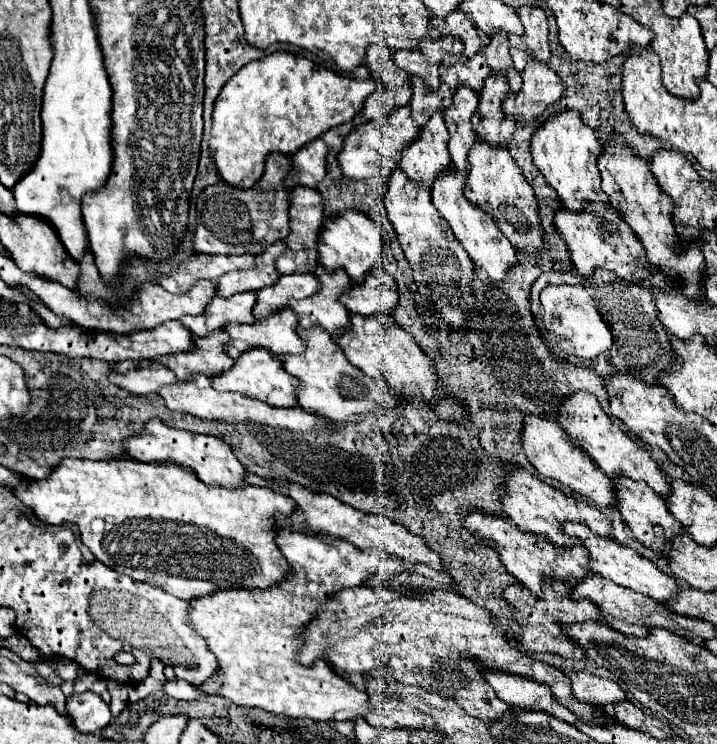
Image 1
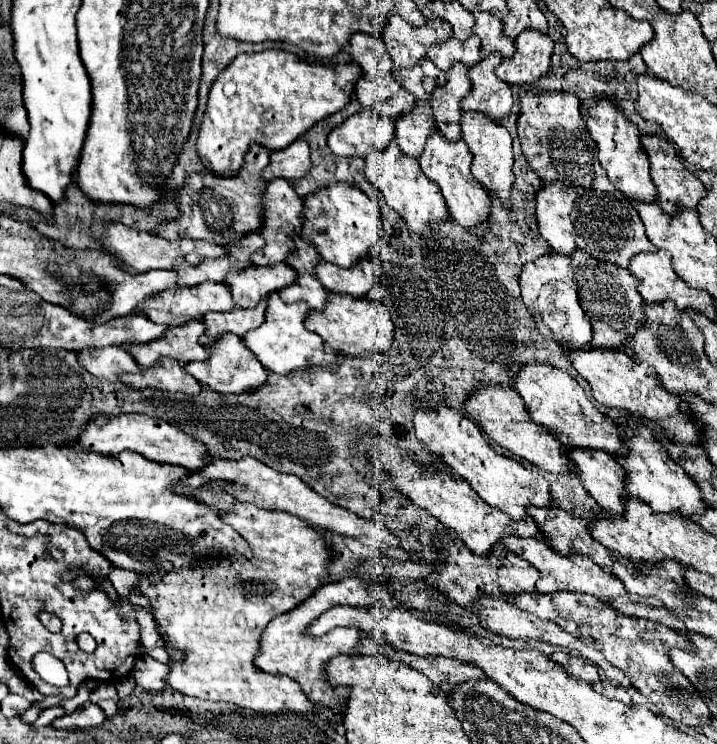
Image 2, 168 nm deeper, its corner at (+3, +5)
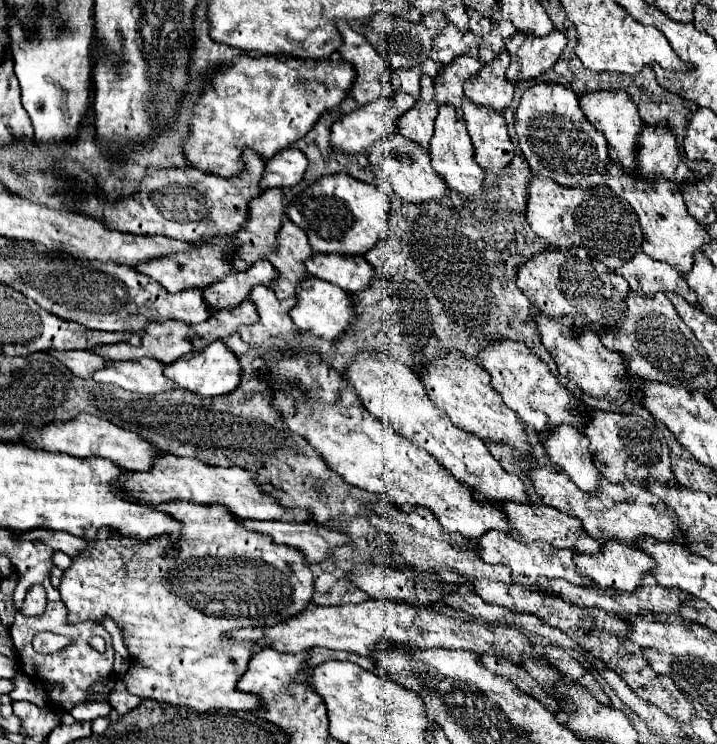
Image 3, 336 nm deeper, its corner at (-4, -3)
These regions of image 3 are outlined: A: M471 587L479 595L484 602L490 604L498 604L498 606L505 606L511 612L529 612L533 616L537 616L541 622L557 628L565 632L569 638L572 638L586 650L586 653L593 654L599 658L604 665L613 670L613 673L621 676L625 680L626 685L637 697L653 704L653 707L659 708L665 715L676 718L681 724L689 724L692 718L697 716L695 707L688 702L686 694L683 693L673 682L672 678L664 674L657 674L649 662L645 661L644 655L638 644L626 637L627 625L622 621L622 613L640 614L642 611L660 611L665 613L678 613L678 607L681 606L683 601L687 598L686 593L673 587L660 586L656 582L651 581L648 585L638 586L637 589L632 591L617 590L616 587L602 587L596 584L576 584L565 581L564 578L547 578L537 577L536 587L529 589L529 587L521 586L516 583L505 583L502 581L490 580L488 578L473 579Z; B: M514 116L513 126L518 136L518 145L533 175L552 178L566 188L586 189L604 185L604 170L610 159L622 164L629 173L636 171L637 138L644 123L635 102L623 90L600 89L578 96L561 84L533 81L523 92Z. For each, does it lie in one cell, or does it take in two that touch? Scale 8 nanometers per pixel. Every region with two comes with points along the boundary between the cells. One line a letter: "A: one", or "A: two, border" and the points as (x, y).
A: two, border (535, 588), (577, 605), (594, 605), (620, 615)
B: two, border (578, 96), (578, 105), (584, 117), (606, 140), (608, 156), (610, 158)

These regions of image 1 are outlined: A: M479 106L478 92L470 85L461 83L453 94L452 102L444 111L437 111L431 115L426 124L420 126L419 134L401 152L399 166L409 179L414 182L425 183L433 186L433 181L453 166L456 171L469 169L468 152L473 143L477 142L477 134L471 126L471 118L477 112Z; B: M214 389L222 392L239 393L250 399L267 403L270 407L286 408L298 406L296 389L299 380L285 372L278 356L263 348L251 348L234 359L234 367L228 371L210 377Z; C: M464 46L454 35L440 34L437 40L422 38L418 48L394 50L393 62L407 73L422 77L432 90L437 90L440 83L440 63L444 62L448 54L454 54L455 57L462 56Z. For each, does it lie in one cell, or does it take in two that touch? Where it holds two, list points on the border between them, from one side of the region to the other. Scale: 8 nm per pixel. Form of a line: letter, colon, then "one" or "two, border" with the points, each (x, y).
A: two, border (442, 111), (444, 125), (448, 131), (446, 147), (451, 165)
B: one
C: one

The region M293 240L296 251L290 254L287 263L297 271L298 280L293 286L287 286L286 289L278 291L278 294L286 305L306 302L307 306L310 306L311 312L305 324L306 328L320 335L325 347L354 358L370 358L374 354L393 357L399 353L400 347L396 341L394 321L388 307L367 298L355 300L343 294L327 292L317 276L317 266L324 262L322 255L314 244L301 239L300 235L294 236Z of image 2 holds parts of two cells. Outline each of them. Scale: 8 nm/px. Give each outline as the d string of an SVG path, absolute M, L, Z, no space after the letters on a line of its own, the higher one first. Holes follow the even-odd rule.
M300 235L294 236L296 251L290 254L288 265L298 273L298 280L293 286L278 291L280 298L286 305L293 305L295 302L306 302L311 311L322 313L329 301L329 292L319 282L317 266L324 262L322 255L314 244Z
M329 293L329 301L322 313L309 312L306 328L322 337L325 347L354 358L370 358L377 354L393 357L400 352L395 326L388 307L367 298L355 300L343 294Z

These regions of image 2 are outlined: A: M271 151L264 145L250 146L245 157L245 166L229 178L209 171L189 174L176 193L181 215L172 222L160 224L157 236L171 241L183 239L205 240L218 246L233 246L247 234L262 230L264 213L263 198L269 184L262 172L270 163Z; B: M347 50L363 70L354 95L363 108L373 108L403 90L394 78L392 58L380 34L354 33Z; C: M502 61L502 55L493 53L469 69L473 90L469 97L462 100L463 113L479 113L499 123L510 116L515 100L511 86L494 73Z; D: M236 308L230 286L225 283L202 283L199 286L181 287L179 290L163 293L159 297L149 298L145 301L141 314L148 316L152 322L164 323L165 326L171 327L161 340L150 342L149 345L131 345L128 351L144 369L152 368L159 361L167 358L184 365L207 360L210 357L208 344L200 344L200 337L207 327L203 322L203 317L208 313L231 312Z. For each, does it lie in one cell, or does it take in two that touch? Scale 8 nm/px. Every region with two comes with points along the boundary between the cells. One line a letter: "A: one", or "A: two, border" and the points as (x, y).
A: one
B: one
C: one
D: two, border (202, 320), (190, 321), (184, 325), (171, 327)

